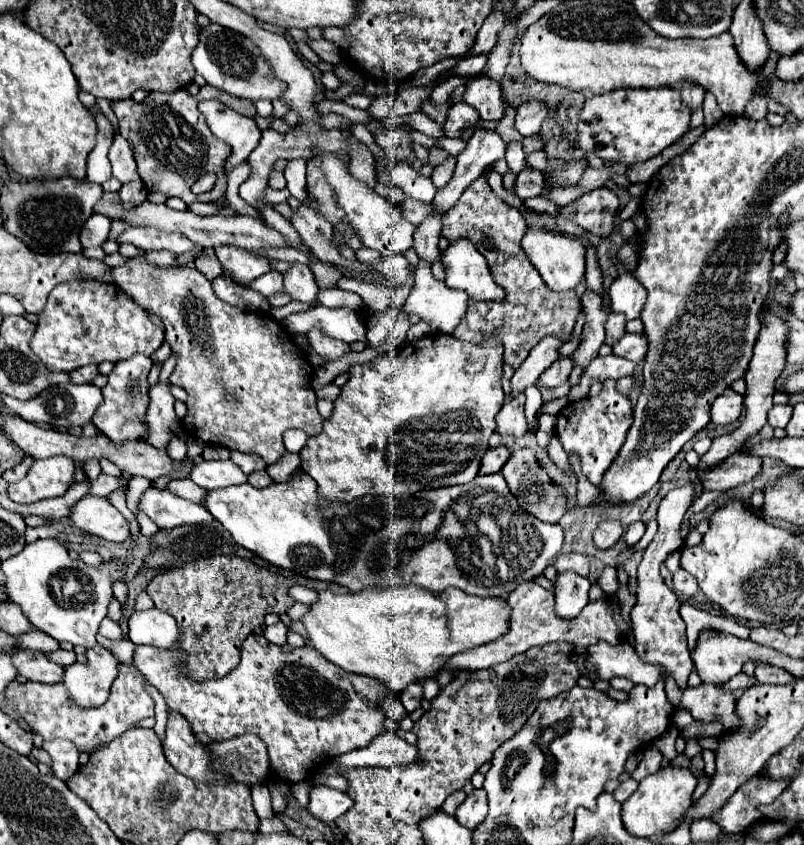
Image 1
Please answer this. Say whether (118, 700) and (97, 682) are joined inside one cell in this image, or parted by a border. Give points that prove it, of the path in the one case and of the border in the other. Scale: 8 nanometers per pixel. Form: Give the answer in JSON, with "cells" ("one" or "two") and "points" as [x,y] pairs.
{"cells":"two","points":[[85,708],[97,708],[107,701],[113,681],[118,677],[120,665]]}

